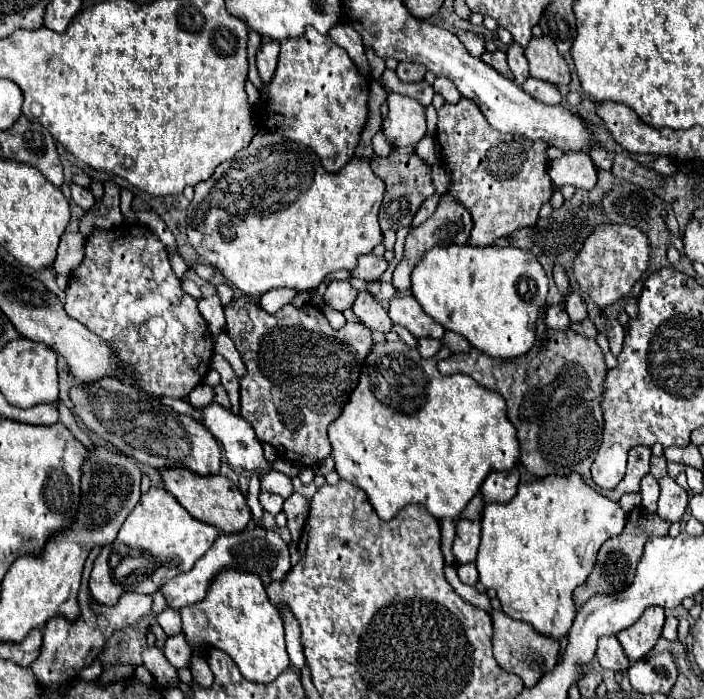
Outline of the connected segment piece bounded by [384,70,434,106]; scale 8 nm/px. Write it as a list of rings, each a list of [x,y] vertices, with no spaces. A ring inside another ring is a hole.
[[[386,72],[384,74],[384,80],[388,84],[388,88],[392,88],[394,92],[398,94],[404,94],[404,96],[412,96],[414,100],[418,100],[422,106],[430,106],[432,104],[432,96],[434,96],[434,90],[432,86],[422,80],[422,82],[414,82],[414,84],[406,84],[406,82],[400,82],[398,78],[394,78],[396,74],[394,72]]]

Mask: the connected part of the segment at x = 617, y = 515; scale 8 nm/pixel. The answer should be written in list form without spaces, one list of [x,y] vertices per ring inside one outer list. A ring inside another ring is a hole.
[[[570,474],[546,476],[544,480],[520,484],[518,494],[508,504],[488,504],[482,512],[480,523],[481,542],[476,558],[480,584],[496,590],[506,616],[532,624],[542,636],[560,640],[570,632],[576,616],[574,588],[584,584],[590,576],[596,564],[598,548],[604,544],[604,540],[610,540],[622,532],[626,512],[618,502],[604,498],[584,484],[580,474]]]

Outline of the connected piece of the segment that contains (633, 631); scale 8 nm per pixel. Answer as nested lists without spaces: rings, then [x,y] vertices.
[[[654,606],[654,608],[648,608],[640,616],[640,620],[634,622],[634,626],[626,628],[616,638],[620,640],[626,656],[632,662],[638,662],[646,658],[648,652],[654,648],[654,644],[662,634],[662,626],[664,626],[664,610]]]

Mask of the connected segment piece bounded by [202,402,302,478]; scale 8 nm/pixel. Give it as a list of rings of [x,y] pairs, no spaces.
[[[216,402],[210,404],[210,406],[206,406],[206,408],[202,410],[202,416],[204,416],[204,426],[206,426],[206,428],[214,434],[214,438],[222,444],[222,448],[224,448],[224,452],[226,452],[226,458],[228,458],[228,462],[230,462],[234,468],[244,468],[244,470],[248,470],[248,472],[258,470],[260,474],[266,474],[268,470],[280,470],[280,472],[291,478],[298,476],[298,472],[300,472],[302,467],[290,462],[290,460],[278,459],[274,464],[270,464],[270,462],[264,460],[262,442],[258,440],[254,428],[252,428],[246,420],[242,420],[242,416],[236,416],[236,414],[224,410],[224,408],[218,406]]]

